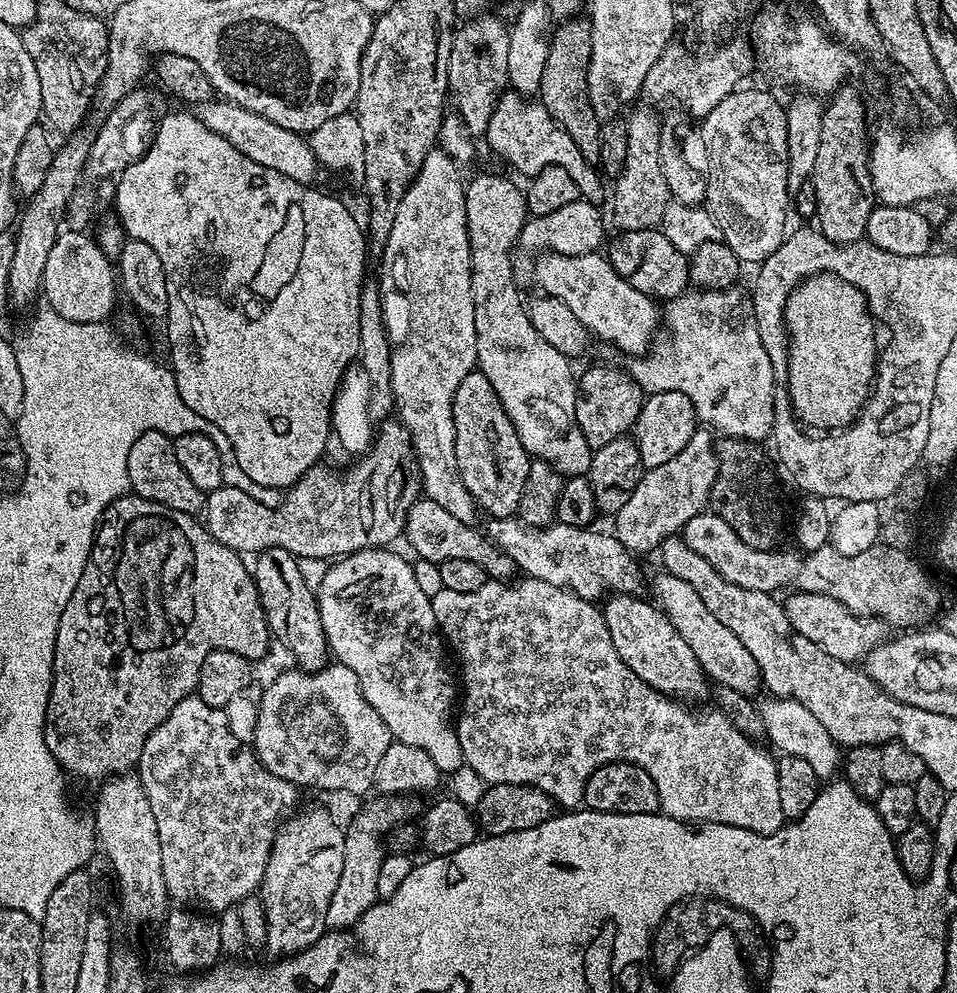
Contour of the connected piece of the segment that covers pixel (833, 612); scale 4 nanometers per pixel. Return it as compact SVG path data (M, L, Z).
M793 591L785 595L782 603L786 618L790 618L790 626L802 634L802 638L810 638L814 646L822 646L826 654L838 658L847 664L856 664L870 655L878 645L889 639L890 628L884 621L874 616L854 614L838 598L830 598L830 594L821 592Z

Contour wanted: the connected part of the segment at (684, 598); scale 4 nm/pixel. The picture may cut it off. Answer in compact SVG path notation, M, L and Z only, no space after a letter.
M665 570L660 574L661 576L652 584L651 595L658 601L658 607L664 611L674 630L678 630L678 634L682 634L682 638L689 643L690 650L694 651L694 656L698 658L705 675L715 685L726 685L744 695L752 694L756 688L759 689L762 684L760 671L750 650L747 650L746 646L706 609L705 602L695 593L690 582L682 582L682 578L676 578Z

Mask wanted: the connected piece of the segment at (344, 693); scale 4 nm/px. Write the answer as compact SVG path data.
M329 662L317 672L291 671L269 682L256 708L256 729L252 732L250 744L262 766L300 790L316 787L324 792L364 792L371 789L378 762L393 738L386 722L378 718L378 710L366 702L358 674L339 662Z

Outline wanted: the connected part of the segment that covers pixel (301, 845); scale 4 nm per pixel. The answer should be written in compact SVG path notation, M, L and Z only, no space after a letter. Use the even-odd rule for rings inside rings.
M308 808L305 812L297 811L295 814L289 815L287 819L281 823L276 830L276 837L272 843L270 850L270 858L266 862L266 870L264 877L258 889L258 895L261 904L264 907L266 920L266 951L272 955L272 958L283 958L285 956L295 956L297 952L304 948L309 948L320 936L323 936L326 931L326 910L330 910L330 898L334 898L334 889L338 887L338 878L342 875L342 854L344 853L344 828L341 825L336 825L336 820L324 808Z

